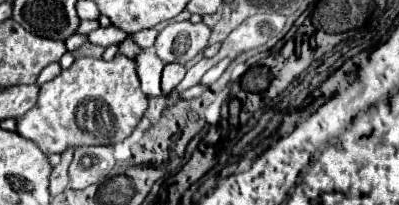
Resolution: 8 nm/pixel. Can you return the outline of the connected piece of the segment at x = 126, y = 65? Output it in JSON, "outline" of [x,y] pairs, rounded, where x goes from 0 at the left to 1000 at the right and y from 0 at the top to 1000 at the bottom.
{"outline":[[[308,263],[283,293],[193,283],[178,332],[103,410],[88,527],[43,585],[43,634],[123,761],[173,712],[293,702],[333,644],[363,537],[368,468],[353,439],[338,293]]]}

